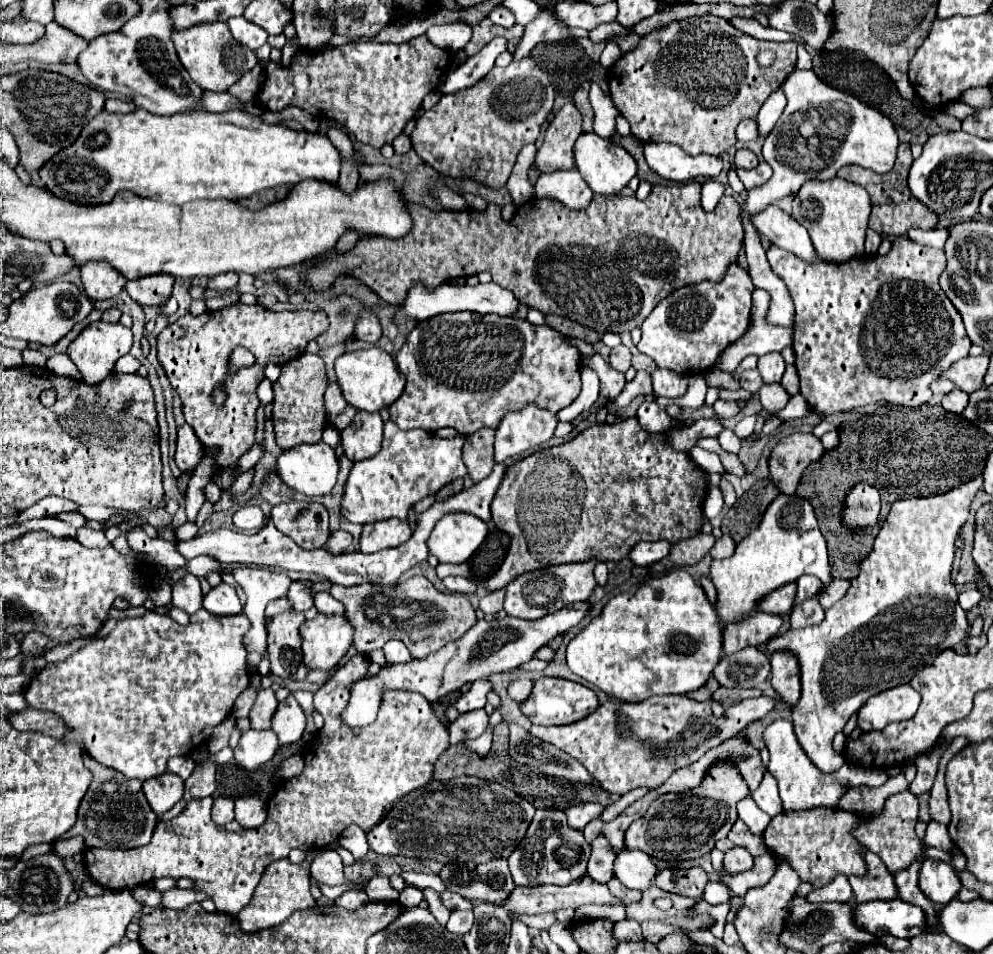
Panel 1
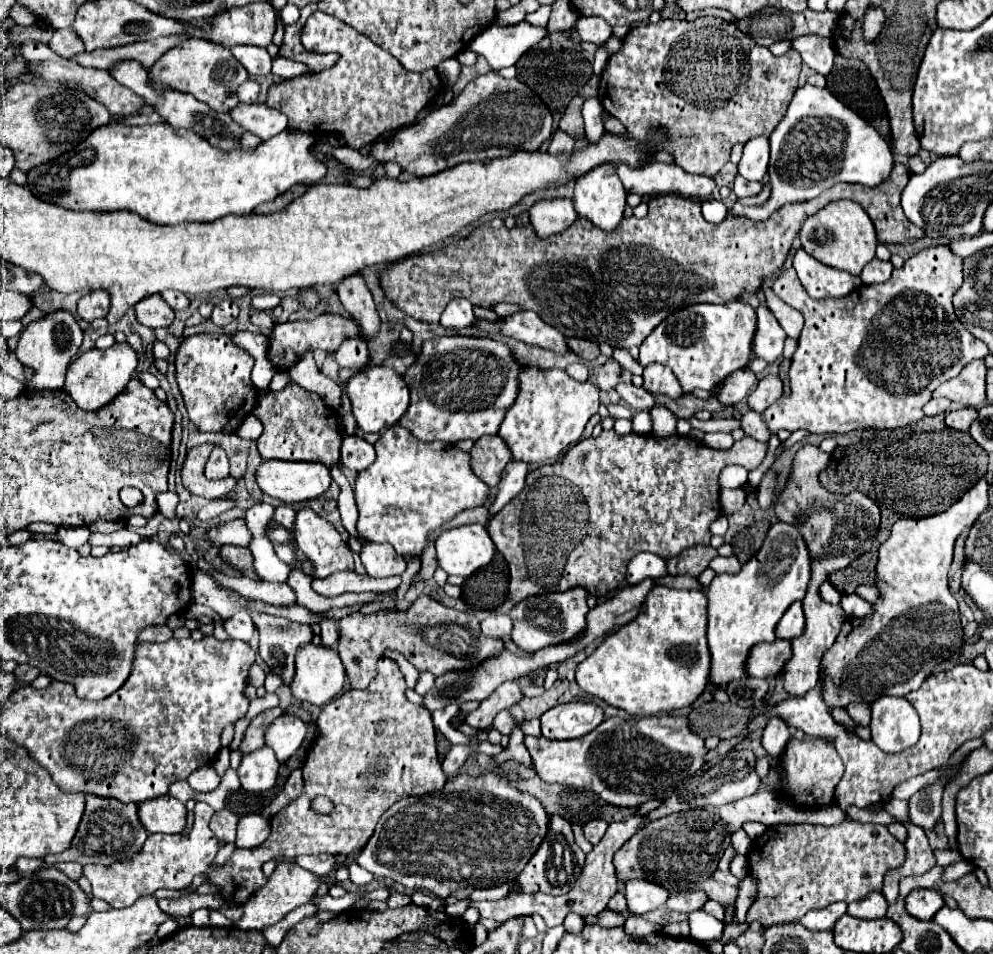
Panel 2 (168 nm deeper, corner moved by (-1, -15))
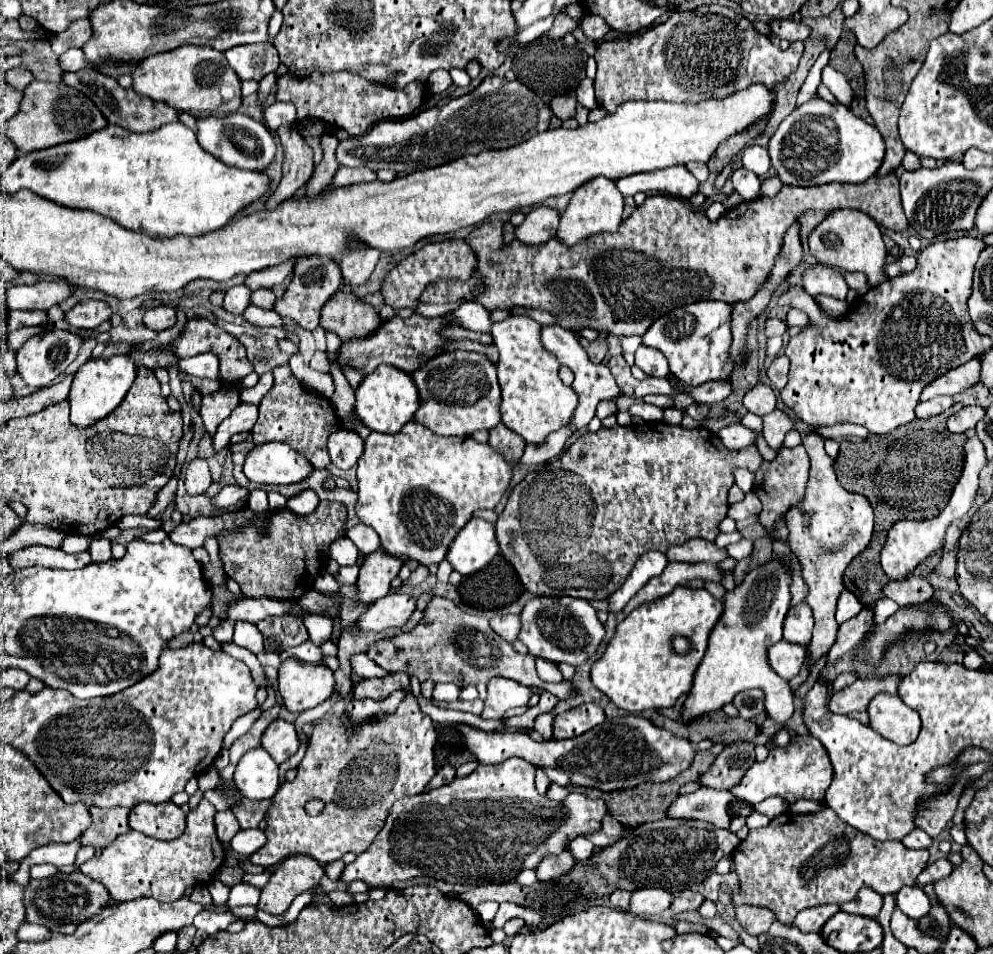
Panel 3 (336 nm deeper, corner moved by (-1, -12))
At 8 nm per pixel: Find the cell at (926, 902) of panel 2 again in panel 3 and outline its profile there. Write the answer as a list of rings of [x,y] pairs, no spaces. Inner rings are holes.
[[[904,886],[896,892],[896,908],[902,910],[908,918],[920,920],[930,912],[930,900],[920,890],[920,886]]]

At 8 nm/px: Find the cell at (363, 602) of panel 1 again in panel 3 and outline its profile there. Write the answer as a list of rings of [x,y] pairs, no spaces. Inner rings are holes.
[[[434,596],[424,612],[424,620],[408,634],[400,634],[392,640],[380,640],[368,648],[368,658],[374,660],[388,672],[410,672],[420,682],[434,680],[434,682],[454,682],[460,688],[476,686],[480,682],[488,682],[494,676],[512,678],[524,686],[548,690],[560,700],[566,700],[576,694],[572,682],[558,682],[548,684],[538,678],[534,668],[534,658],[518,654],[506,640],[500,640],[496,632],[492,632],[490,624],[482,616],[462,612],[452,600]]]

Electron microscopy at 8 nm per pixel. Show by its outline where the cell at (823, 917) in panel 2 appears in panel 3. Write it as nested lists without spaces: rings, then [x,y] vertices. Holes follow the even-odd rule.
[[[816,906],[808,908],[804,912],[798,912],[794,918],[794,926],[800,928],[800,932],[820,932],[828,918],[832,918],[840,908],[838,906]]]

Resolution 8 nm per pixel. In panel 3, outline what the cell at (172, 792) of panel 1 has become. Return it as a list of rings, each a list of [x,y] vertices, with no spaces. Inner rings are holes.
[[[172,802],[164,804],[138,804],[130,810],[128,826],[144,836],[158,840],[174,840],[184,832],[186,814]]]

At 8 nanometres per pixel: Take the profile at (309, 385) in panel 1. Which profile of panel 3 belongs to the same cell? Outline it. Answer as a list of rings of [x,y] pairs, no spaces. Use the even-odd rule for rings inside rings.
[[[280,366],[274,370],[274,386],[260,402],[260,416],[252,428],[252,440],[254,444],[276,442],[276,440],[286,442],[292,448],[296,448],[296,452],[304,454],[314,468],[326,468],[330,464],[326,440],[338,428],[340,428],[340,420],[336,418],[330,400],[304,388],[294,378],[288,366]]]

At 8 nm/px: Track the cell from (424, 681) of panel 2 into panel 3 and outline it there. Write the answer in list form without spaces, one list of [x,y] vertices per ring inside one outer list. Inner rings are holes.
[[[436,684],[434,700],[456,702],[456,700],[460,700],[460,688],[456,684]]]

